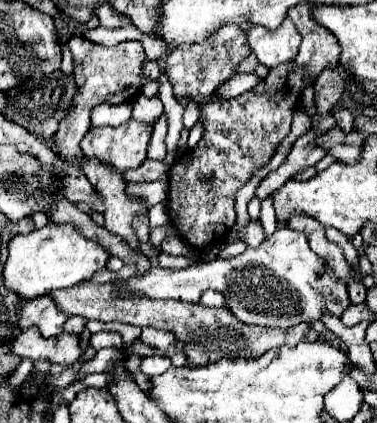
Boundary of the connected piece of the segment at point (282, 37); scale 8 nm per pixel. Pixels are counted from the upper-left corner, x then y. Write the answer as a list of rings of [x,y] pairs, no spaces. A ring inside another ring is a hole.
[[[284,18],[284,22],[276,30],[268,30],[264,26],[252,26],[248,30],[250,52],[254,52],[258,62],[268,68],[292,60],[298,54],[300,40],[302,38],[292,26],[290,18]]]

